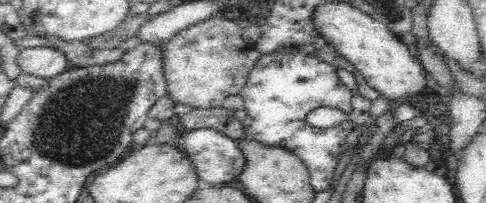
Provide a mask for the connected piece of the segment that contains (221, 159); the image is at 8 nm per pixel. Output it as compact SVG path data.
M213 127L205 129L193 129L193 131L181 131L179 139L173 144L181 146L186 153L186 157L193 162L197 176L199 176L199 187L217 187L217 185L227 185L231 181L238 180L239 175L245 169L246 157L237 146L237 141L219 133Z

